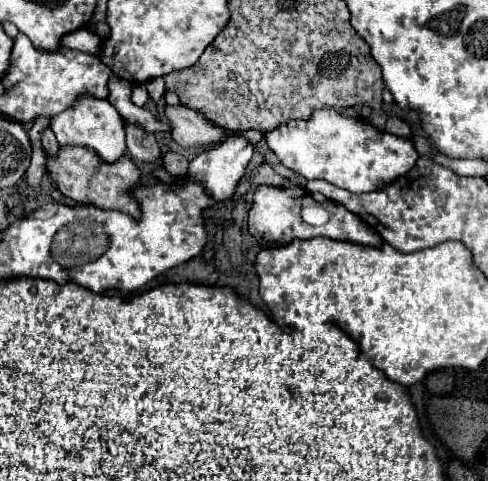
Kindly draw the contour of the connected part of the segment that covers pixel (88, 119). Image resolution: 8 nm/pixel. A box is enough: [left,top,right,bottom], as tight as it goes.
[50,97,126,163]

